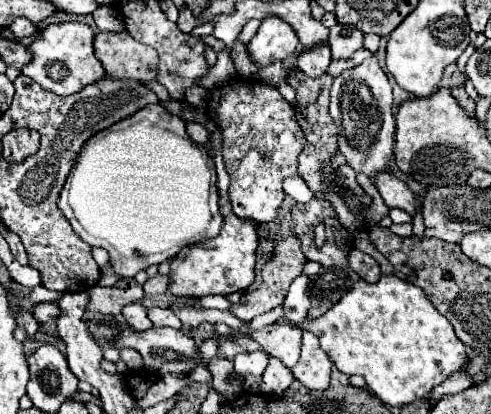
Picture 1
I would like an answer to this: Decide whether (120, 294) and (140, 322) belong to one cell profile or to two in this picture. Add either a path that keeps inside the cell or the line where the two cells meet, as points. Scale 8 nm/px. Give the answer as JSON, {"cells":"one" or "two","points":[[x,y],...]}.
{"cells":"two","points":[[128,326],[128,323],[125,321],[125,318],[121,313],[123,307],[134,302],[141,302]]}

